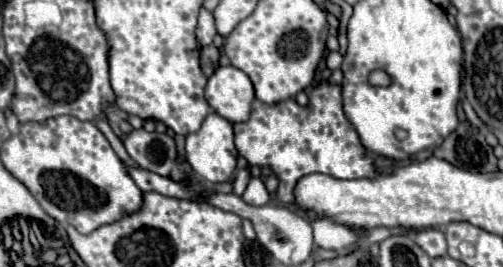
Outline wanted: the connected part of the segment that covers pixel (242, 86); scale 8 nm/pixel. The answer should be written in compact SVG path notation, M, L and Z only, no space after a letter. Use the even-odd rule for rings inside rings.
M219 66L205 86L209 106L231 122L249 120L255 90L249 76L235 66Z

